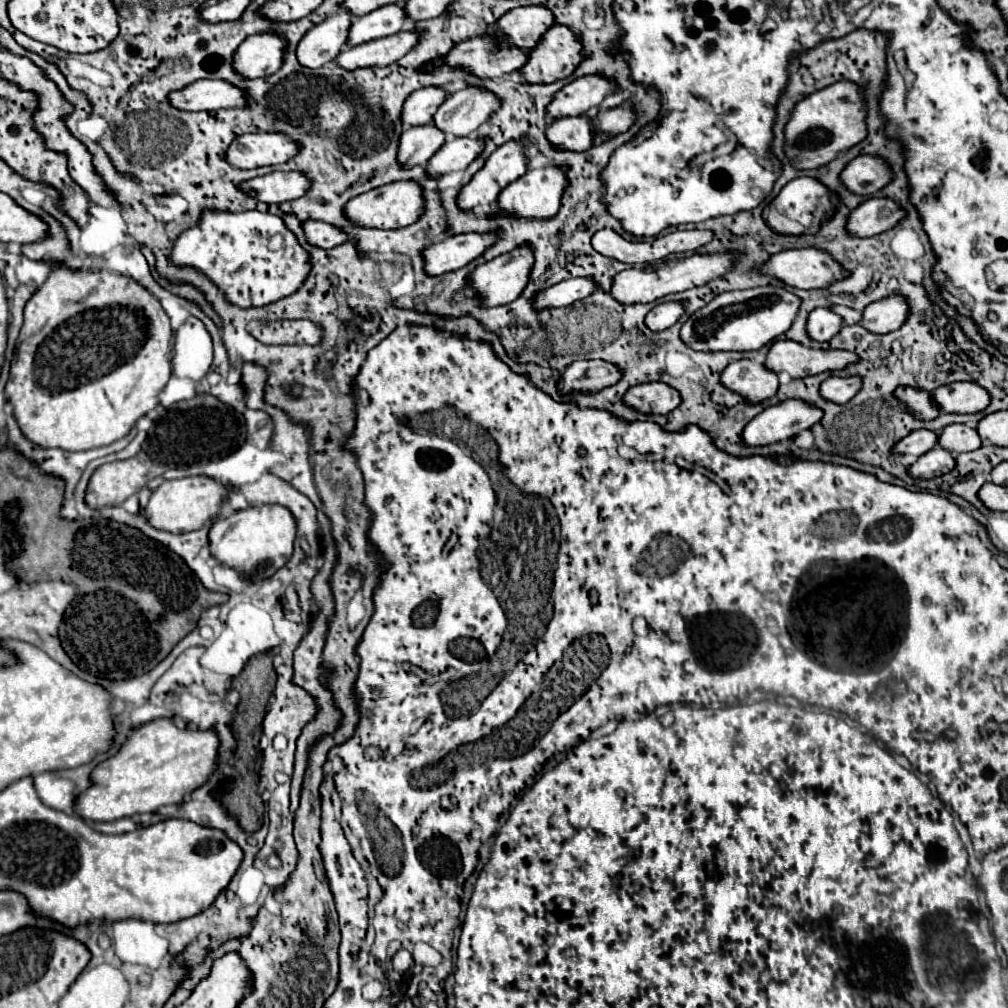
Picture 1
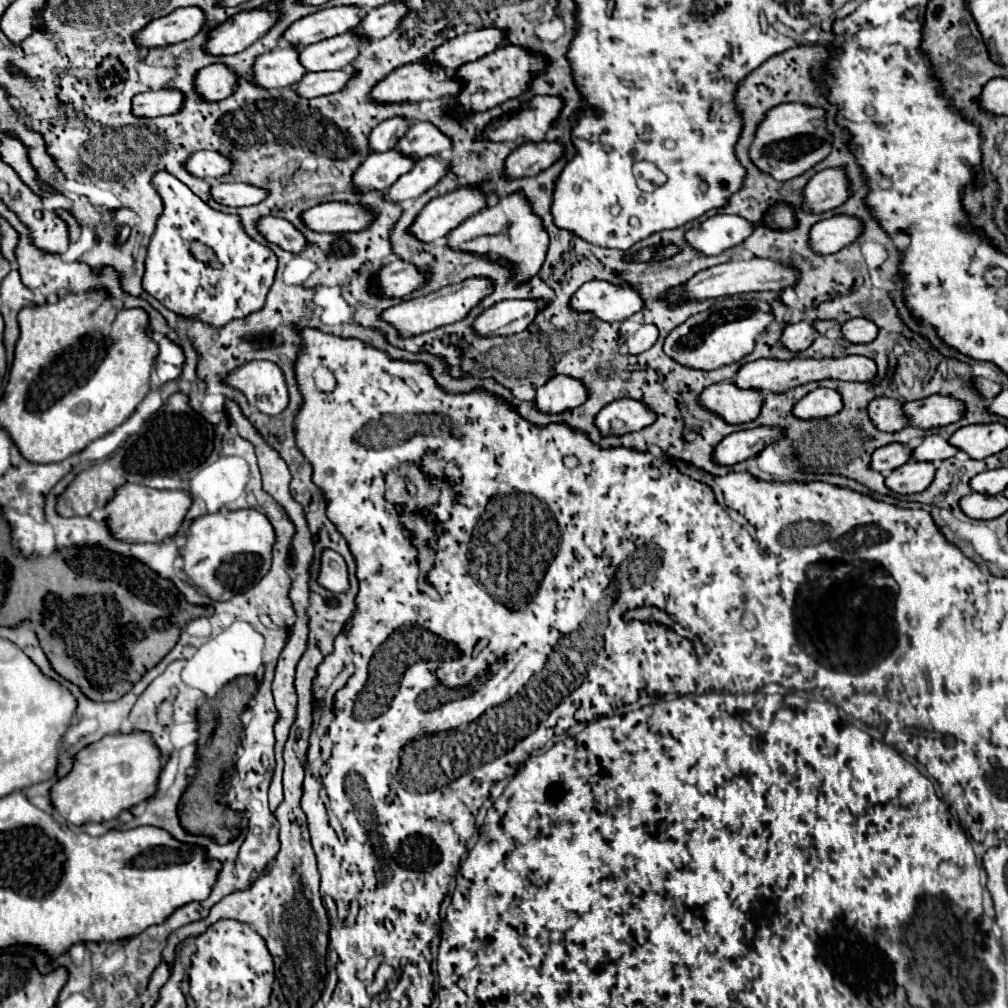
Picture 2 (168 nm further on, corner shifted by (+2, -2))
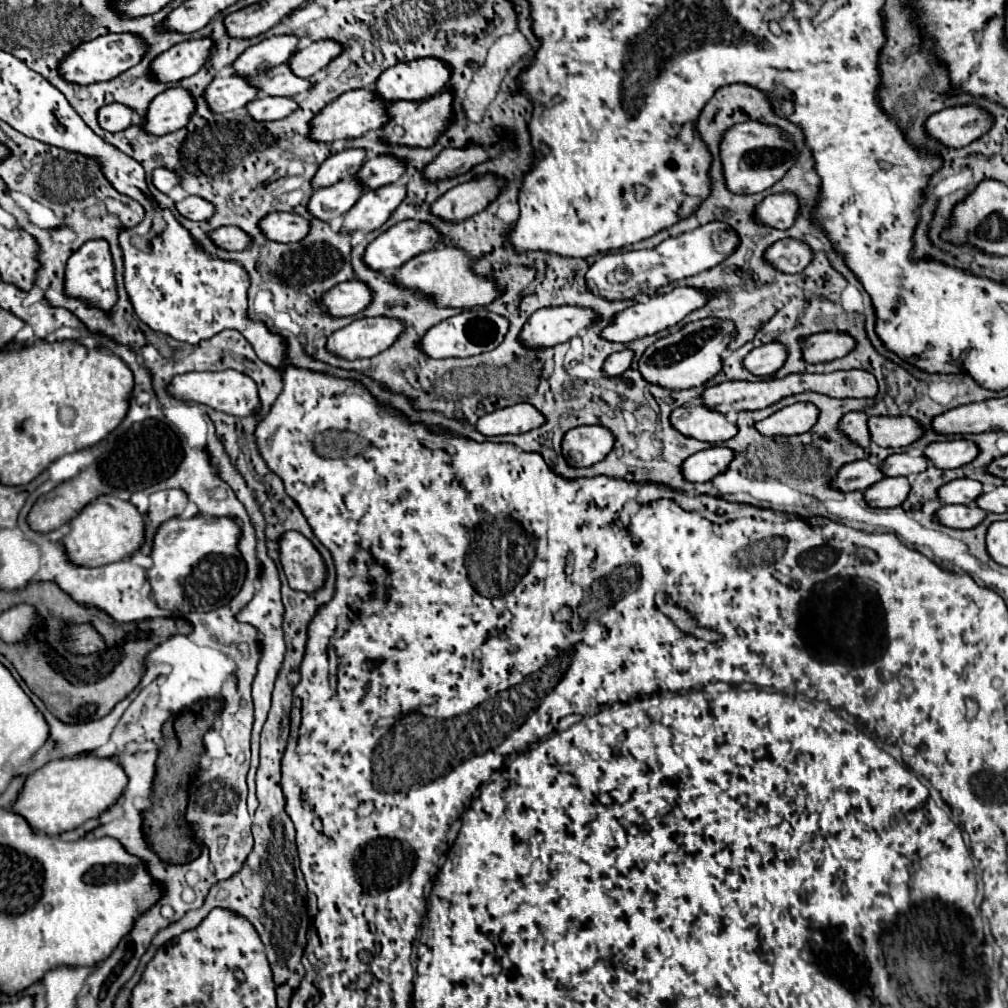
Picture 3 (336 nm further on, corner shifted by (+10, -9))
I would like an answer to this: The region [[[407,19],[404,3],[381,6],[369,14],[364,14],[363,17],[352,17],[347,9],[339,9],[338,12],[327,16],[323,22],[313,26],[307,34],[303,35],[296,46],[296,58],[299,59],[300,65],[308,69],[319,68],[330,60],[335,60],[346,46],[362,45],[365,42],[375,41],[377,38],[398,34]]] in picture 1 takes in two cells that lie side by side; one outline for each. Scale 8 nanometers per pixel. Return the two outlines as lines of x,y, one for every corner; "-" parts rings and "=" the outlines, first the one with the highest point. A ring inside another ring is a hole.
404,3
381,6
363,17
354,17
351,30
348,31
347,46
362,45
398,34
407,19
=
342,8
313,26
296,46
296,58
300,65
315,69
335,60
347,46
353,20
352,14

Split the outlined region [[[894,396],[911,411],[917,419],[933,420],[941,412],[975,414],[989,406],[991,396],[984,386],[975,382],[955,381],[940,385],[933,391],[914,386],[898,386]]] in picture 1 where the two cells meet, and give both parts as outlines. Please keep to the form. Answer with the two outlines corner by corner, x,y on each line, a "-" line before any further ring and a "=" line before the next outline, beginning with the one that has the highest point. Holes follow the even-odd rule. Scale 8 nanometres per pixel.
955,381
931,391
932,401
945,413
975,414
989,406
991,396
984,386
975,382
=
898,386
894,396
911,411
917,419
933,420
941,414
939,406
932,401
931,391
914,386

